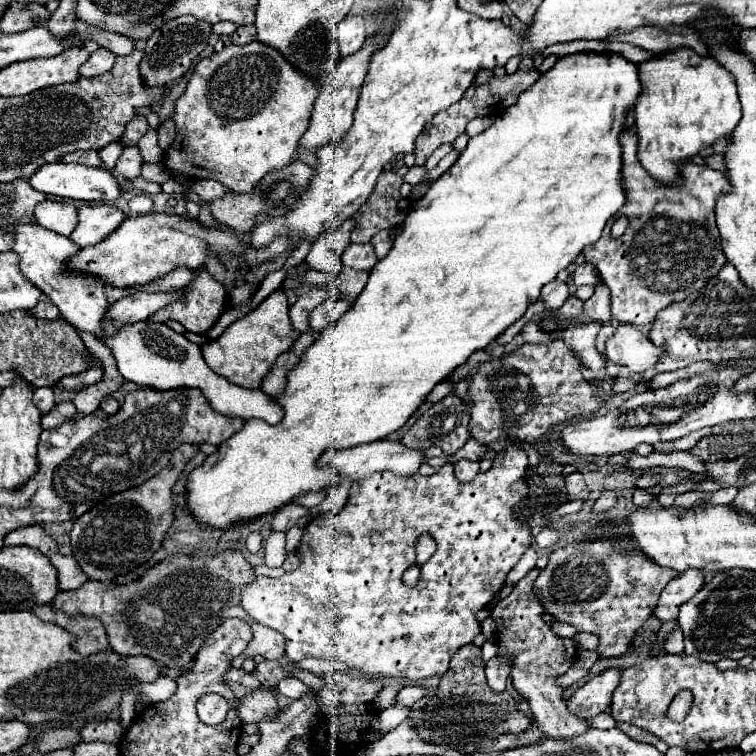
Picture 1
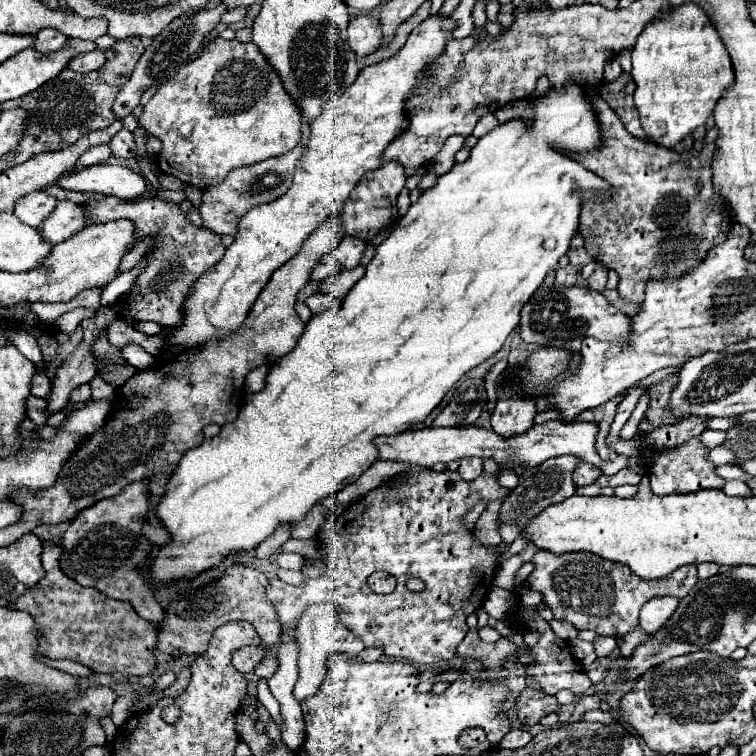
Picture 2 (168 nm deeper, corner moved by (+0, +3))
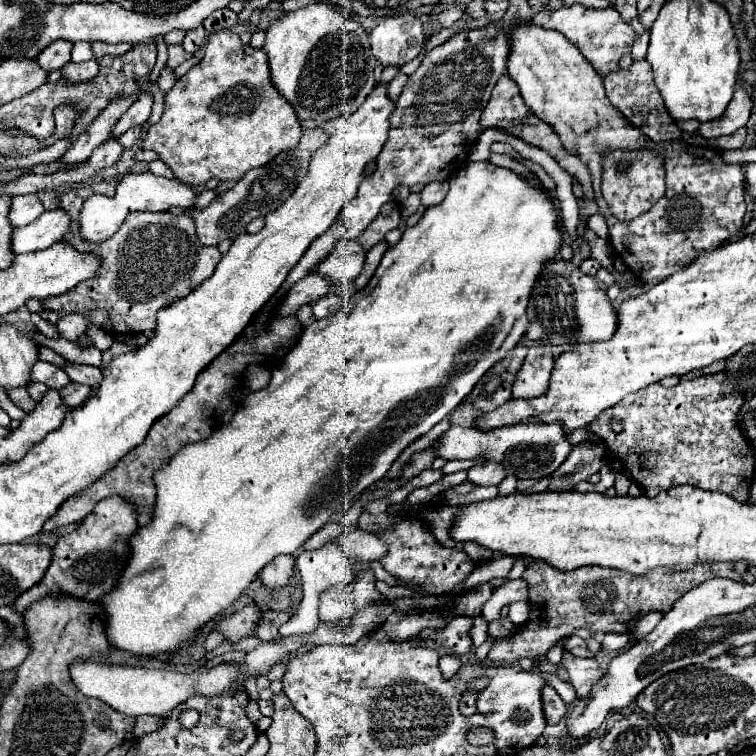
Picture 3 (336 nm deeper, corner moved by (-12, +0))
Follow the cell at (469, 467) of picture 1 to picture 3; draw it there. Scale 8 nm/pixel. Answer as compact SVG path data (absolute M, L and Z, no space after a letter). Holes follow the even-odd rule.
M480 462L468 470L468 480L478 486L500 484L504 476L506 476L506 472L504 472L502 464L496 464L496 462Z

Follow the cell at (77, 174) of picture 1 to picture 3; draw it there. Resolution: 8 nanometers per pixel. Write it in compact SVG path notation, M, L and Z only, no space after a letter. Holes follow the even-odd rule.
M152 172L124 174L118 180L116 193L113 197L93 194L84 202L79 218L80 234L90 242L106 240L108 236L112 236L112 232L118 231L126 218L126 214L131 211L160 212L160 210L168 210L172 206L192 208L194 200L196 200L194 188L190 188L178 180L168 180L168 178L156 176Z

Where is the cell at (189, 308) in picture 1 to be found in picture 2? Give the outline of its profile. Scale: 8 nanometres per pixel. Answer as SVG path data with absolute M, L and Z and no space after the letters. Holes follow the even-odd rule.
M106 195L98 201L88 201L82 207L86 211L86 221L90 221L90 225L124 217L132 219L134 223L136 243L140 243L146 237L154 239L154 245L148 249L148 263L132 283L132 287L136 287L138 293L132 295L128 291L126 295L122 295L122 299L112 307L116 315L132 317L136 321L156 321L162 327L178 325L182 317L182 301L192 289L194 281L204 273L204 269L212 267L222 259L226 249L222 245L222 237L218 233L192 225L186 213L176 203L166 199L140 197L134 201L122 201L118 197Z

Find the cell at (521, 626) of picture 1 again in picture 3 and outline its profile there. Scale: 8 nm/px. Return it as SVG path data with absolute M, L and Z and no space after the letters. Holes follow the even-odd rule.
M564 652L564 658L560 666L568 672L568 682L574 686L578 698L588 696L588 692L598 684L598 680L604 676L604 670L596 662L596 658L580 658L576 660L572 654Z

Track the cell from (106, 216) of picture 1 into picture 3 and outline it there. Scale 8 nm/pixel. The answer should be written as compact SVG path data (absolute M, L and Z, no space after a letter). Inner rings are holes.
M62 208L44 212L36 222L14 230L12 250L16 254L44 250L44 248L60 242L62 236L66 236L68 228L70 228L68 212L62 212Z

